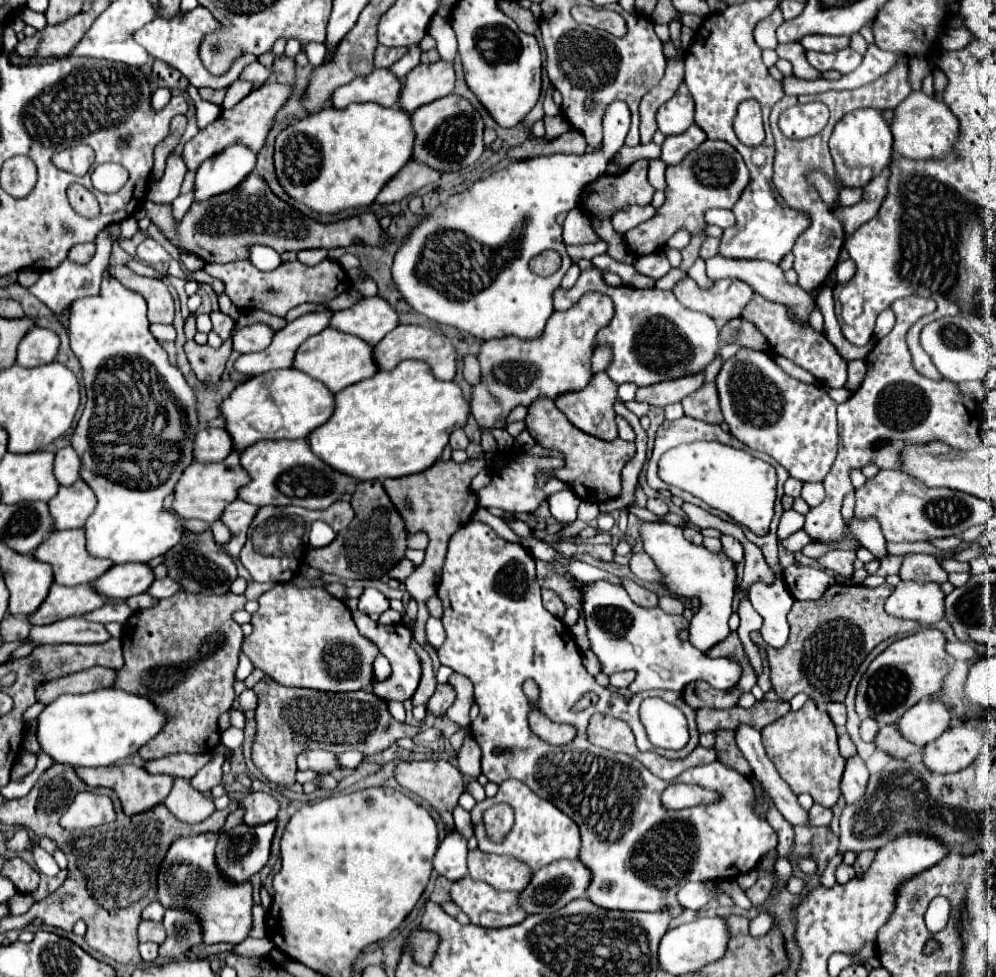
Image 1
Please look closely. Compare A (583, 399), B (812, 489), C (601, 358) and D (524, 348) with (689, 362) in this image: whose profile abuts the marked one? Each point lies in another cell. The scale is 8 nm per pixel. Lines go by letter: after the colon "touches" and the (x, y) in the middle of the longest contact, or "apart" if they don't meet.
A: touches (611, 378)
B: apart
C: touches (612, 353)
D: touches (588, 293)

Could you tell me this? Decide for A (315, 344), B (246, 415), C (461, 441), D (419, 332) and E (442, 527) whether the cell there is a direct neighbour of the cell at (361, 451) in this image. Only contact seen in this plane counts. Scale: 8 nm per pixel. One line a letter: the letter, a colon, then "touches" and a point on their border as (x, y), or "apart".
A: touches (356, 382)
B: touches (327, 419)
C: touches (452, 432)
D: touches (422, 361)
E: touches (411, 474)

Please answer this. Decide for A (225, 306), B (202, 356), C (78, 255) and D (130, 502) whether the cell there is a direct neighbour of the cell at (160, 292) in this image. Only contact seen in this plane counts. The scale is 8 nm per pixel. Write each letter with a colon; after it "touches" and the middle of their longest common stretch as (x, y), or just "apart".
A: apart
B: apart
C: apart
D: touches (132, 290)

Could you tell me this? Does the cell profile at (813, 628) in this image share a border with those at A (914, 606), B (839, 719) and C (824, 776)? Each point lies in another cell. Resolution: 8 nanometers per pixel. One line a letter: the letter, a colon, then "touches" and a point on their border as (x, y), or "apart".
A: touches (896, 616)
B: touches (833, 701)
C: touches (814, 702)

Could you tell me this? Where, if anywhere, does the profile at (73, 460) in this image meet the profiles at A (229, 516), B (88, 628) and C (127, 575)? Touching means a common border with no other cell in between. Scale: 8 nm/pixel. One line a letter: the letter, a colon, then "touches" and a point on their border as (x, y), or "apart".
A: apart
B: apart
C: apart

